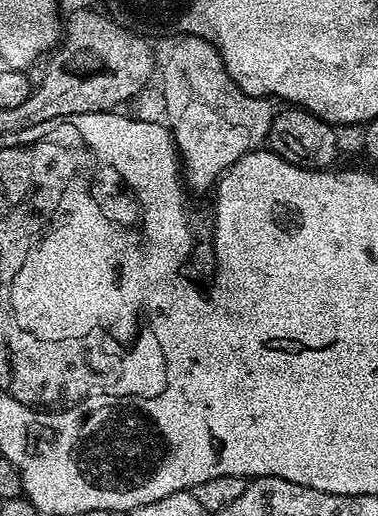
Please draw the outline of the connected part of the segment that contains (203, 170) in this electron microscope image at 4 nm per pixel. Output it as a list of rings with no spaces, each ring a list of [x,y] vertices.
[[[192,102],[175,116],[172,143],[180,153],[187,183],[196,191],[209,192],[219,176],[247,152],[261,148],[266,141],[262,134],[253,134],[242,125],[233,125],[218,110],[199,102]]]

